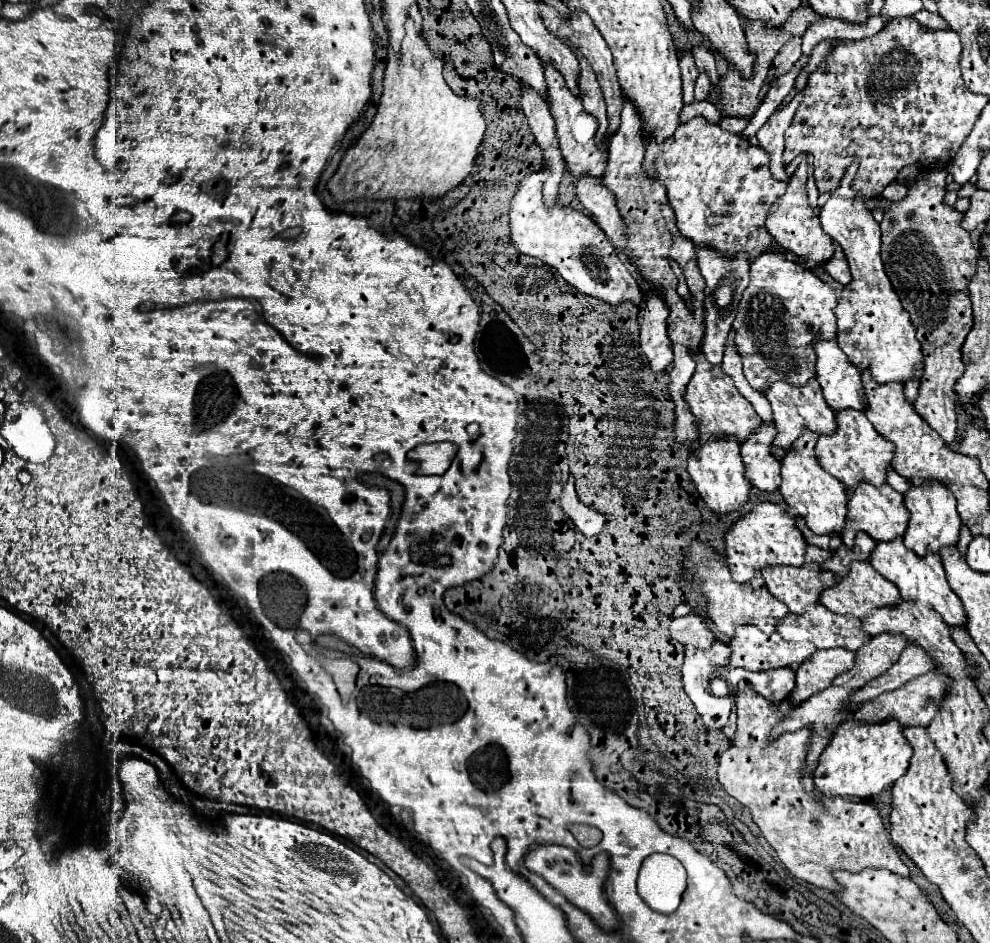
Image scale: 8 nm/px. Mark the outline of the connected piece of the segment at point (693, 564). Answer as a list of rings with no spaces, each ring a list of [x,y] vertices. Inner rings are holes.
[[[694,542],[690,546],[686,572],[684,572],[684,580],[682,580],[682,588],[686,588],[686,586],[690,586],[694,590],[700,590],[706,596],[706,600],[708,600],[708,618],[728,638],[732,638],[736,628],[742,626],[742,624],[754,624],[762,632],[772,634],[776,630],[778,622],[788,614],[786,604],[776,600],[768,592],[762,574],[756,574],[756,578],[752,578],[752,582],[740,586],[738,582],[732,580],[732,574],[728,570],[726,562],[720,558],[720,554],[716,554],[708,544]]]

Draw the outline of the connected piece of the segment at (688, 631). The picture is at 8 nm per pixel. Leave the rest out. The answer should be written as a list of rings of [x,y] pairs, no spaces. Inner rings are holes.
[[[692,610],[684,618],[674,618],[670,622],[670,634],[674,642],[680,642],[686,648],[710,648],[716,638],[698,610]]]

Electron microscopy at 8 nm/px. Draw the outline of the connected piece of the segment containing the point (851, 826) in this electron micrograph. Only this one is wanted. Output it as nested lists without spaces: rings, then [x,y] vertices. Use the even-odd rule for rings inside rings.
[[[740,680],[736,706],[738,730],[732,748],[720,756],[718,780],[732,798],[750,810],[760,834],[776,850],[792,876],[834,892],[838,888],[832,880],[834,870],[856,872],[862,868],[890,868],[896,874],[906,870],[894,844],[890,844],[890,834],[876,806],[844,798],[824,798],[822,794],[822,804],[818,804],[804,794],[800,770],[804,768],[810,730],[798,730],[780,736],[776,742],[768,742],[770,730],[794,710],[788,700],[772,710],[770,702],[762,698],[748,680]]]

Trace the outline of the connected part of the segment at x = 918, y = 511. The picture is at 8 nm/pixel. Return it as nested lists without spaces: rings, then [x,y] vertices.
[[[910,486],[904,502],[910,512],[908,530],[904,534],[904,546],[908,550],[922,558],[928,552],[940,554],[942,548],[958,544],[962,522],[956,512],[956,500],[952,498],[952,494],[948,494],[948,490],[944,490],[944,486],[924,486],[924,490],[916,490],[914,486]]]

